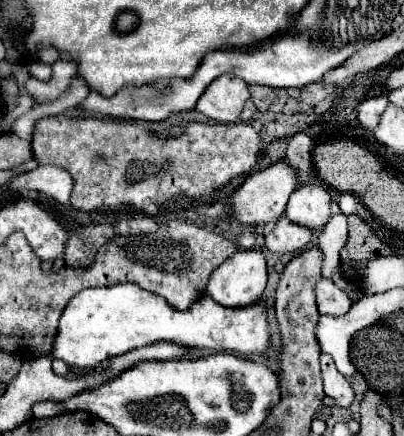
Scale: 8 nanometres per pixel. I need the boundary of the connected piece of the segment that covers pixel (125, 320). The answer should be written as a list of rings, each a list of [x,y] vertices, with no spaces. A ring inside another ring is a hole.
[[[117,283],[95,289],[91,287],[81,291],[65,307],[51,355],[65,361],[69,367],[95,369],[109,357],[155,341],[175,341],[185,347],[209,351],[225,349],[237,351],[239,355],[259,355],[265,353],[269,345],[265,305],[259,301],[253,307],[227,309],[205,295],[189,311],[177,311],[171,309],[163,297],[153,295],[135,283]]]

